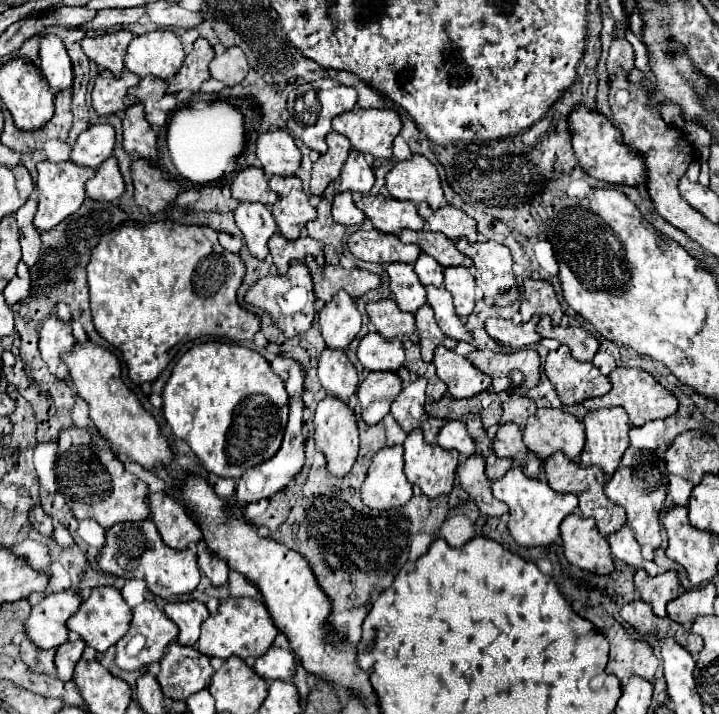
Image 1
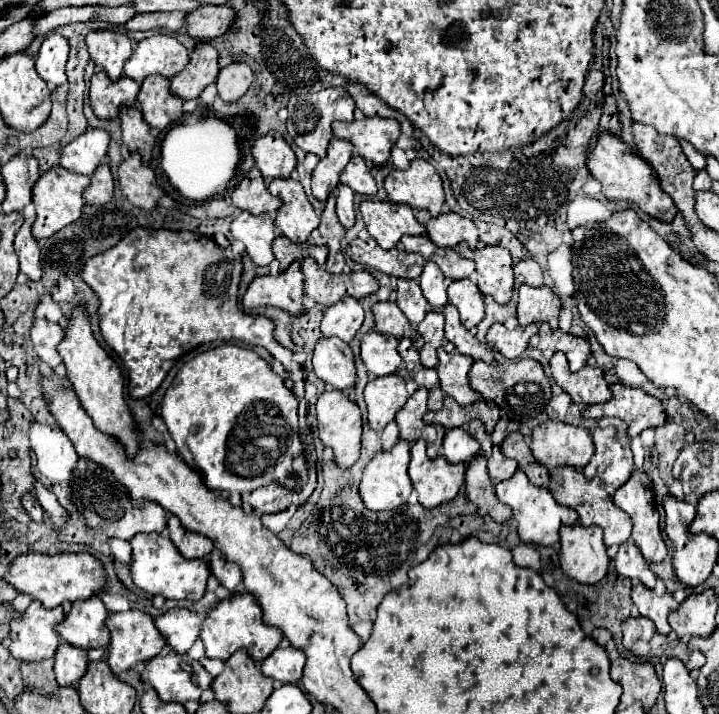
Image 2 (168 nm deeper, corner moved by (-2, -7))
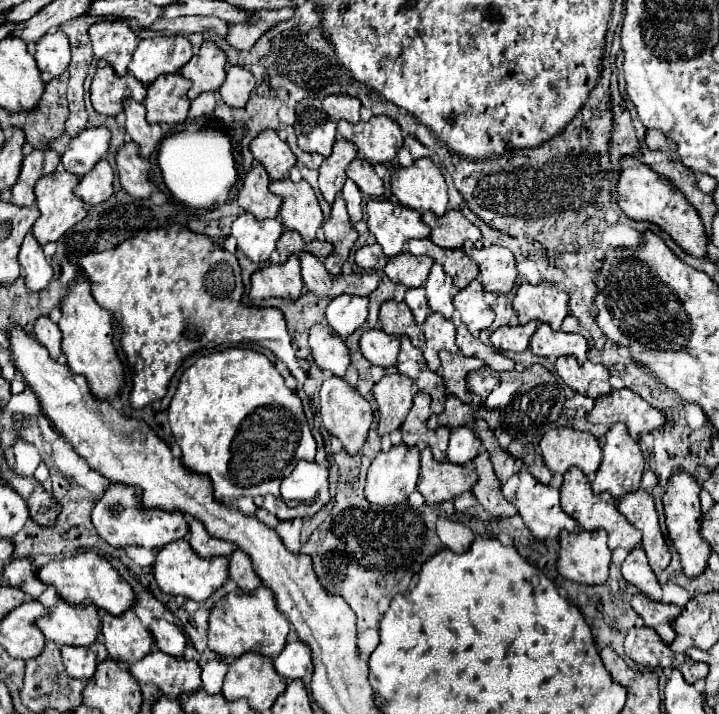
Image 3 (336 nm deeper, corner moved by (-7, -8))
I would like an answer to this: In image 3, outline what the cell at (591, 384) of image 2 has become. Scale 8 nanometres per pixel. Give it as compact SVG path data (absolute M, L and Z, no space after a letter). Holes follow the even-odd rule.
M562 356L556 360L556 372L572 390L588 398L598 398L612 390L610 372L602 364L592 364L592 362L578 364L576 358Z

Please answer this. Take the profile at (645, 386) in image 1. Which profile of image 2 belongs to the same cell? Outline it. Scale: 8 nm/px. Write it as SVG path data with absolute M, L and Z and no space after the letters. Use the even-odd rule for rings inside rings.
M613 383L611 391L611 401L601 405L589 405L583 411L583 417L619 417L629 425L629 437L639 435L647 427L659 427L667 421L667 411L663 403L643 389Z

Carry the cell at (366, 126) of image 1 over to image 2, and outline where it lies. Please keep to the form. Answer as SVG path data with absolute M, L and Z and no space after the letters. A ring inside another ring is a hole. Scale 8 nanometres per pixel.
M365 117L363 121L335 121L333 133L339 139L347 139L353 143L355 151L375 165L383 165L389 161L391 147L399 137L399 123L395 119L383 117Z

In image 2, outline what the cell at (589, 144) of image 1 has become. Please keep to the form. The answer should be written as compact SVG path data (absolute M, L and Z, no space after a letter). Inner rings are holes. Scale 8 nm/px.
M599 133L593 147L587 149L587 169L589 173L601 183L603 195L607 199L623 199L629 203L635 203L643 213L661 219L661 221L673 221L677 215L677 207L669 199L669 195L659 187L657 175L651 171L645 159L641 159L627 143L623 143L613 133Z

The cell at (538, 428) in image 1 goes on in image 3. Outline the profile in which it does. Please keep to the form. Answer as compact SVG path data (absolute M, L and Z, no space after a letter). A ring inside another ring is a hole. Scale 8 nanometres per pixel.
M572 428L548 430L540 440L540 452L552 474L564 474L568 468L576 466L586 476L592 476L602 462L598 440L588 432Z

